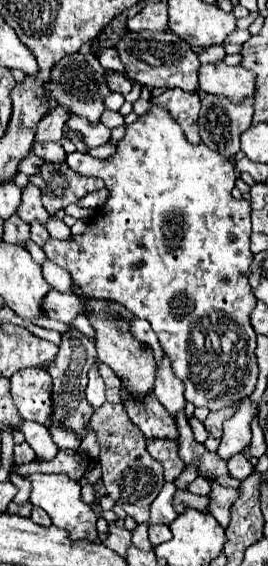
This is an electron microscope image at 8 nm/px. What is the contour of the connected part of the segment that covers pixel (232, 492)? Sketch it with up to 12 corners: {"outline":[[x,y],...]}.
{"outline":[[211,483],[211,515],[227,529],[239,491]]}

